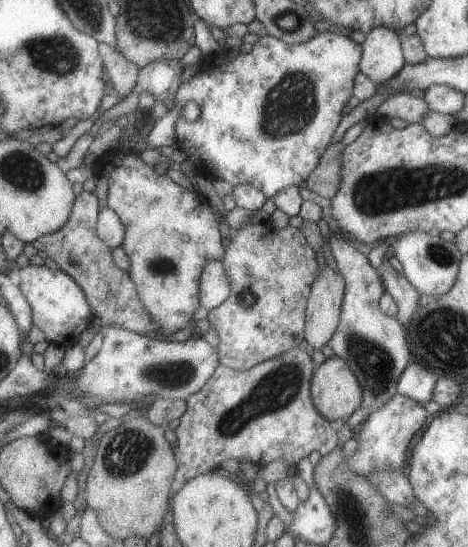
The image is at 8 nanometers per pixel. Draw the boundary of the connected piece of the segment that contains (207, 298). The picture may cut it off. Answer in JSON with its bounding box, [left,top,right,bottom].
[200,260,231,310]

